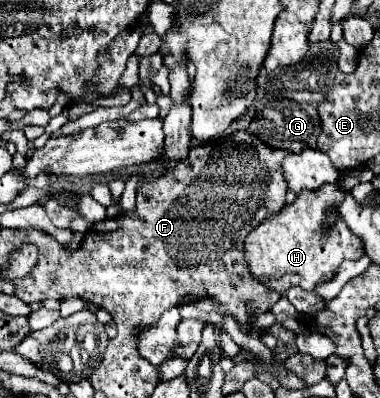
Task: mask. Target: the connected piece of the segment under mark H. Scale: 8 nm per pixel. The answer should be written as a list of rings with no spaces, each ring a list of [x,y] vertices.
[[[326,183],[310,197],[296,197],[292,205],[282,207],[276,217],[264,219],[248,237],[246,237],[246,261],[254,277],[262,279],[262,283],[278,293],[286,293],[292,285],[300,285],[306,291],[312,291],[318,283],[330,281],[340,263],[346,259],[358,261],[364,255],[362,237],[354,235],[344,219],[336,211],[336,221],[324,229],[324,221],[328,217],[328,209],[336,207],[344,201],[348,193],[338,185]]]

